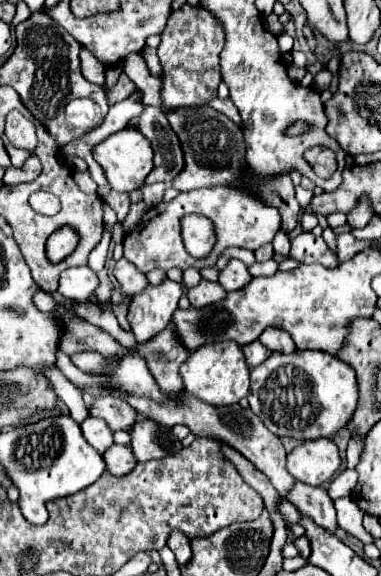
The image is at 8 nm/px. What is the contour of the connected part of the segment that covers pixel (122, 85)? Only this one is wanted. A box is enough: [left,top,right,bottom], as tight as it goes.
[107,73,137,105]

